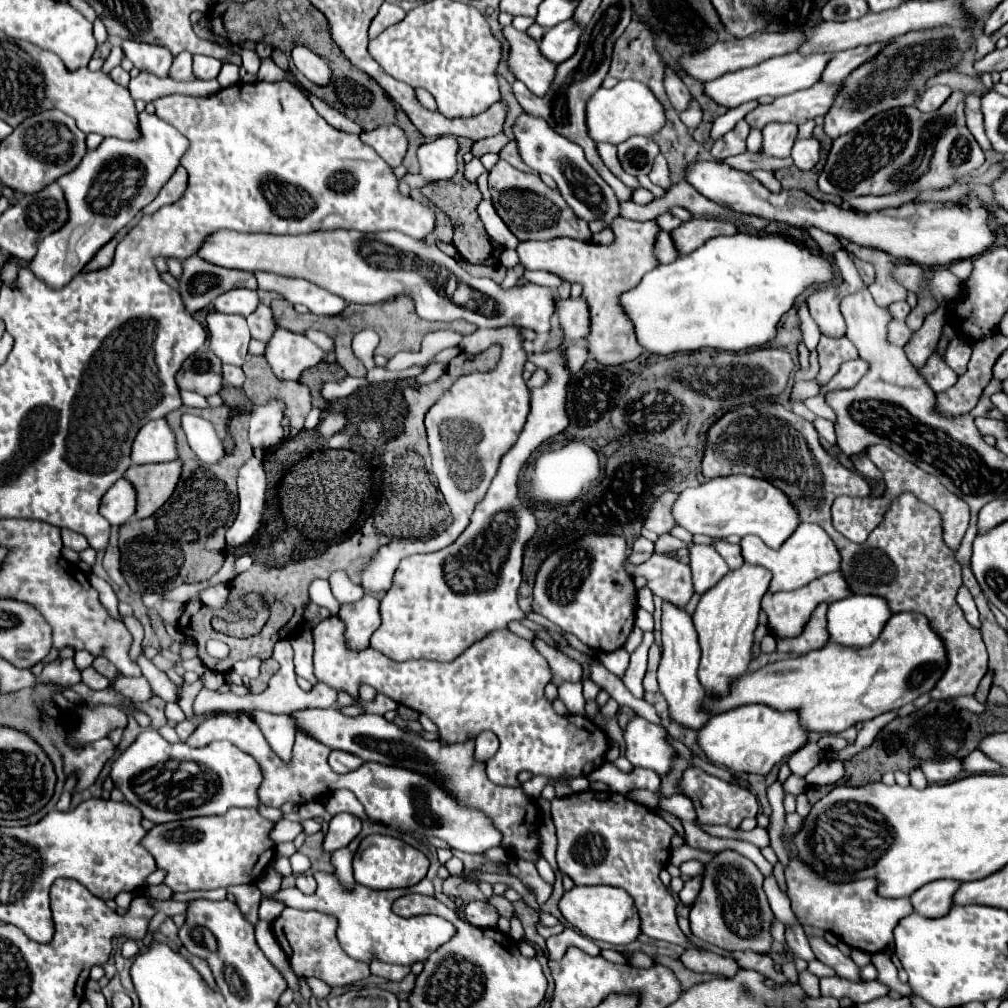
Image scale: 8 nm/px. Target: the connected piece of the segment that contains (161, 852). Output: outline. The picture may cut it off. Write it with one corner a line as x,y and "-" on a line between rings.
227,810
223,816
201,816
189,820
175,820
153,826
147,836
141,840
141,846
155,858
157,868
165,870
163,884
173,892
193,892
193,890
213,890
229,888
237,884
253,884
263,870
271,864
275,844
269,840
269,830
273,822
259,816
257,810

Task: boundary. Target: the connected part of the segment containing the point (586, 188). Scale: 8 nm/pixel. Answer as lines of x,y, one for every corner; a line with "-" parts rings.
521,112
513,124
513,140
519,146
519,156
531,170
555,178
561,196
569,202
569,206
577,212
577,216
585,218
587,222
595,218
603,218
607,224
611,224
611,220
619,216
617,198
611,186
593,170
593,166
589,166
583,148
557,134
543,118

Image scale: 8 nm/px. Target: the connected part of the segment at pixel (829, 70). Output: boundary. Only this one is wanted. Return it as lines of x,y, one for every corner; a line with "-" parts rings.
881,44
877,46
859,46
853,50
843,50
833,54
833,58
827,62
821,80
827,84
835,84
835,82
843,82
851,70
855,70
857,66
861,66
861,62
867,62
869,58
873,58
873,54
877,54
877,50
881,48

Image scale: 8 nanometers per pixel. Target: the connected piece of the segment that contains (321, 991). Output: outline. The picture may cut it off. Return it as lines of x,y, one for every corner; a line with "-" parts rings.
307,978
307,984
311,986
313,996
317,996
317,998
327,998
327,996
331,994
331,986
327,986
323,980
317,980
317,978

